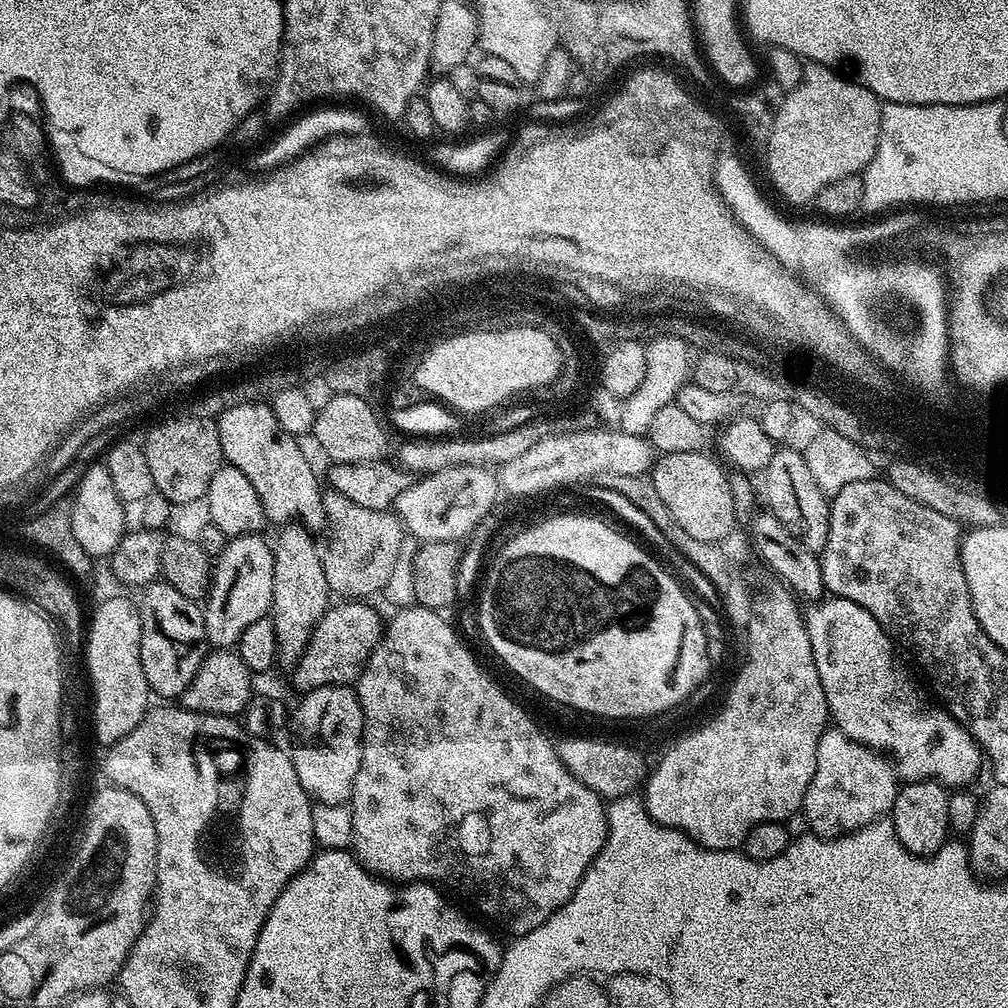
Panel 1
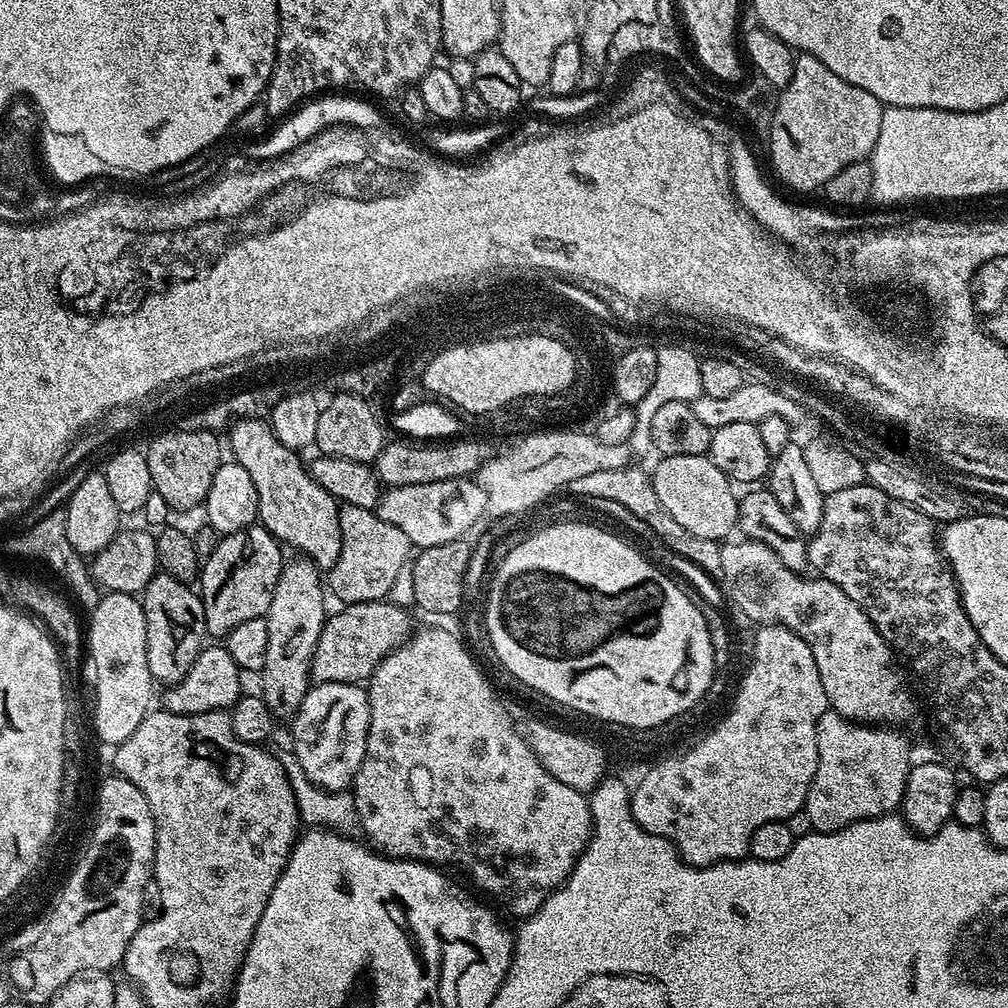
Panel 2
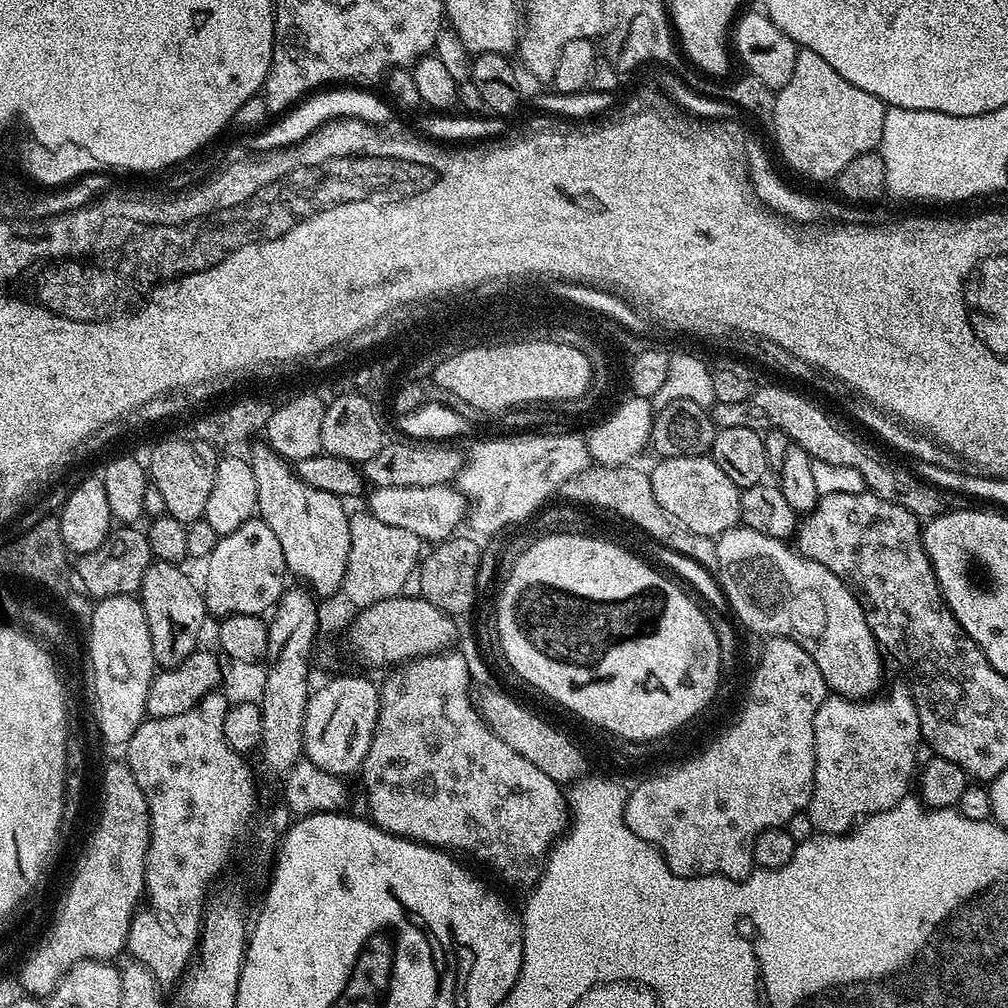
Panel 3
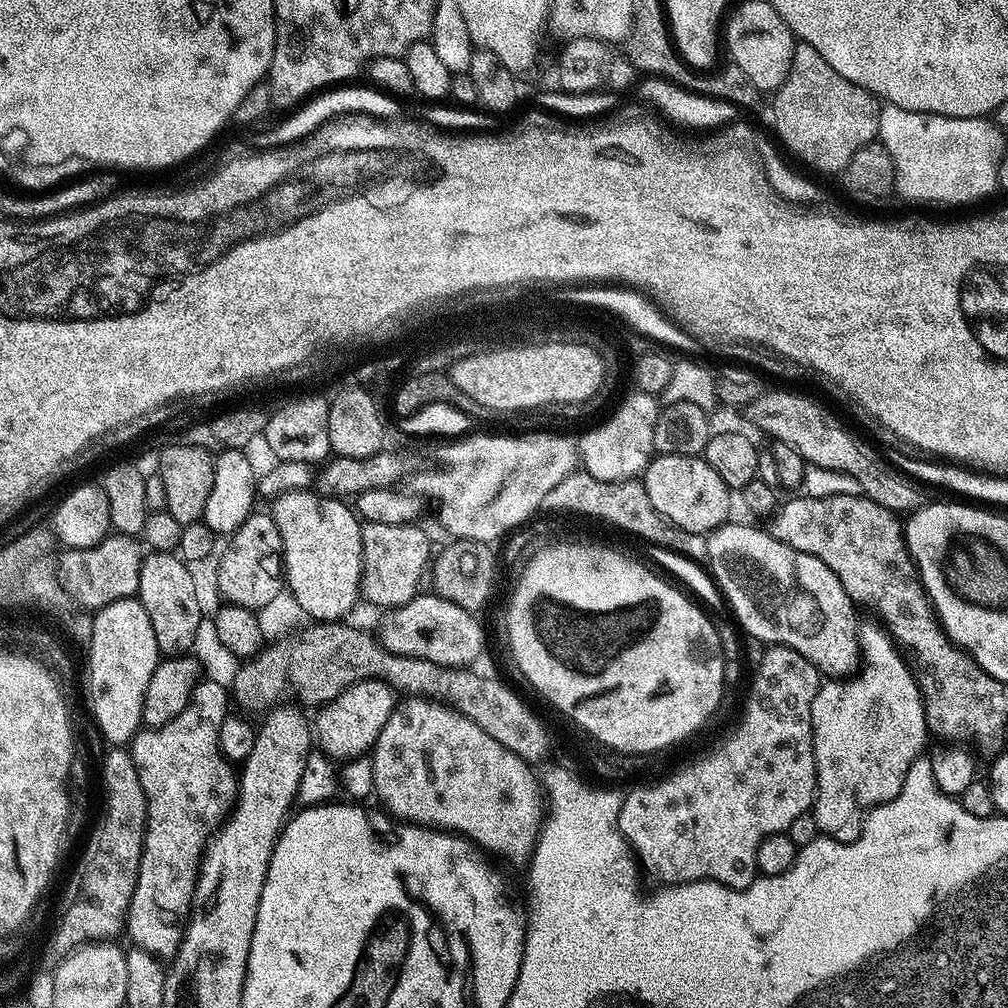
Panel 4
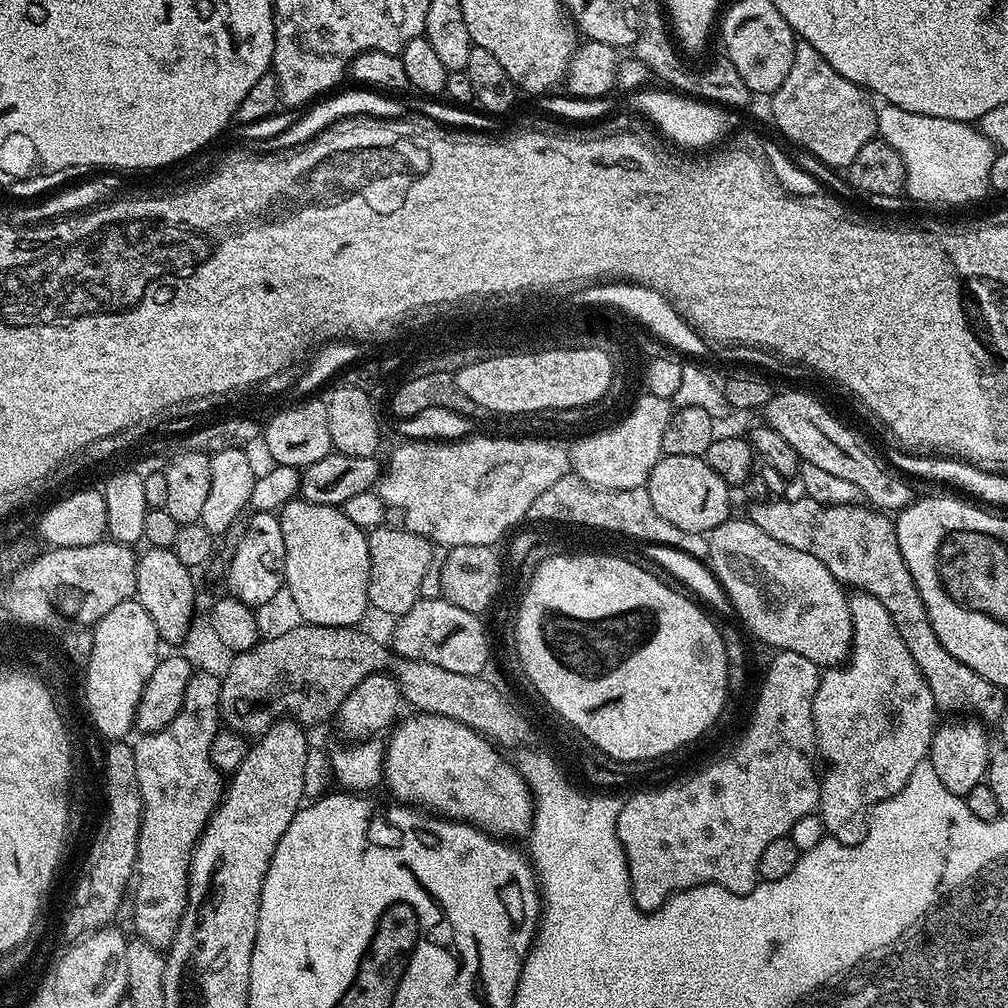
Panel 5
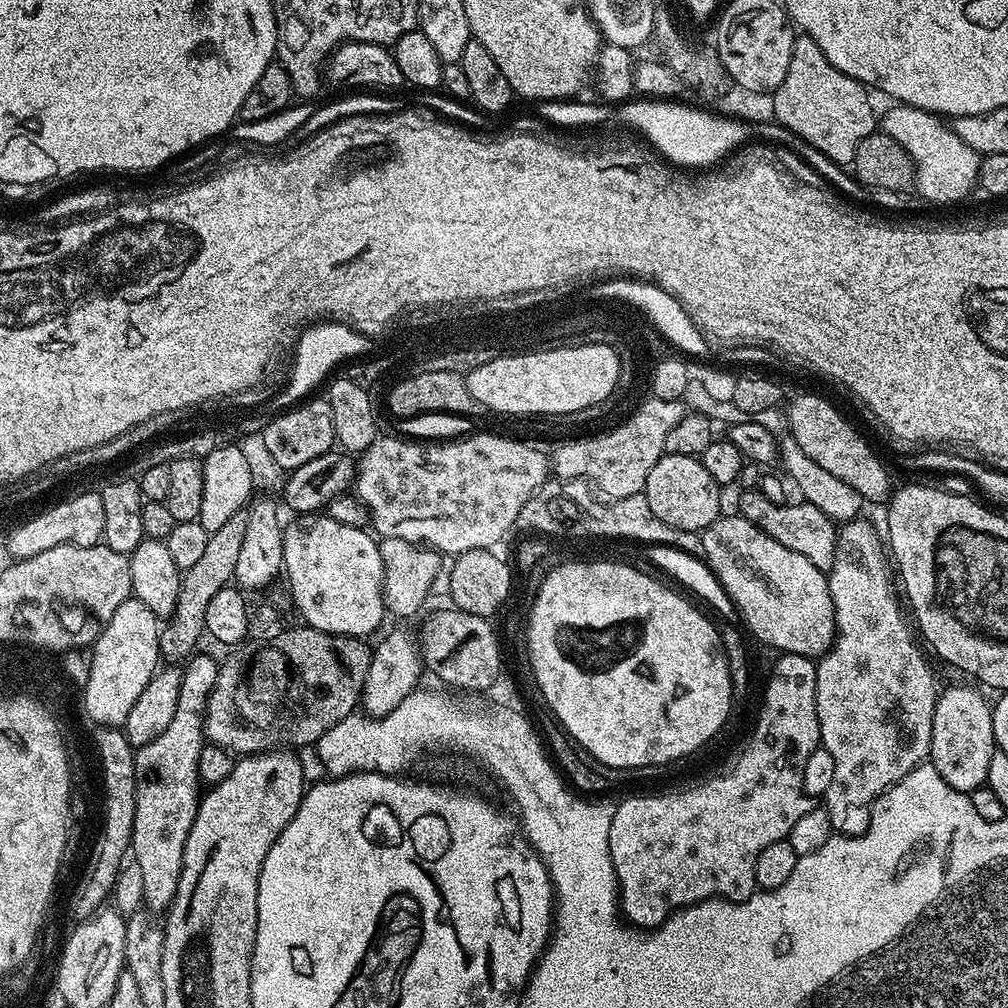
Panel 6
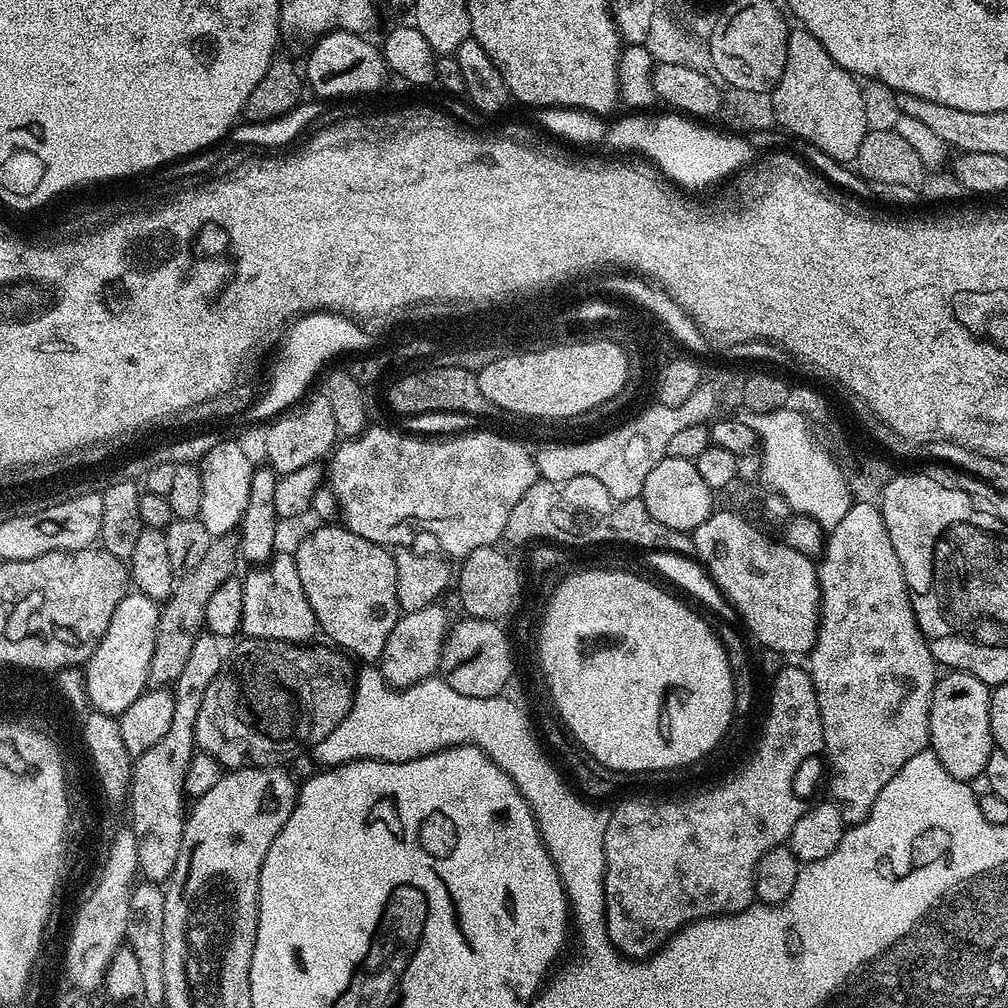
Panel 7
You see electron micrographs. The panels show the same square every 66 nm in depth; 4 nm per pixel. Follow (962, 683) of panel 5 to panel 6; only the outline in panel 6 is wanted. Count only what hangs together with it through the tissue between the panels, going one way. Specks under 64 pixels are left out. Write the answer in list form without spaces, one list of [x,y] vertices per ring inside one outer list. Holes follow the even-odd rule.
[[[744,490],[739,494],[741,496],[738,515],[743,520],[758,526],[758,530],[770,534],[770,538],[774,538],[774,542],[782,542],[782,546],[795,550],[797,554],[802,554],[802,558],[810,558],[810,562],[814,562],[814,566],[825,570],[831,568],[838,528],[829,516],[822,514],[822,510],[818,510],[818,506],[807,502],[799,502],[800,504],[787,502],[778,505],[770,502],[759,490]]]

